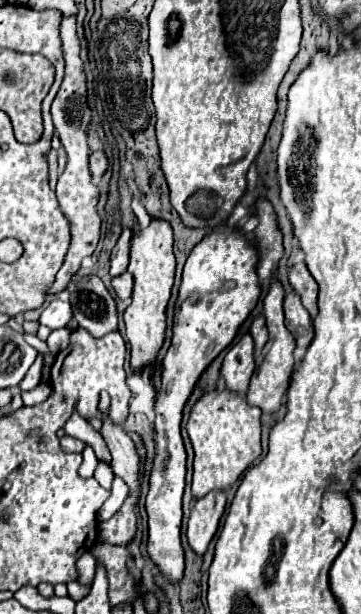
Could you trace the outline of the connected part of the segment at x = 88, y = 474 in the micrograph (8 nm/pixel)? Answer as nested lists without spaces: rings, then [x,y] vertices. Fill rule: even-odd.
[[[86,446],[86,450],[82,452],[82,456],[84,456],[84,462],[80,466],[80,474],[82,474],[82,478],[92,478],[94,476],[94,470],[98,466],[98,460],[94,456],[94,450],[90,446]]]

